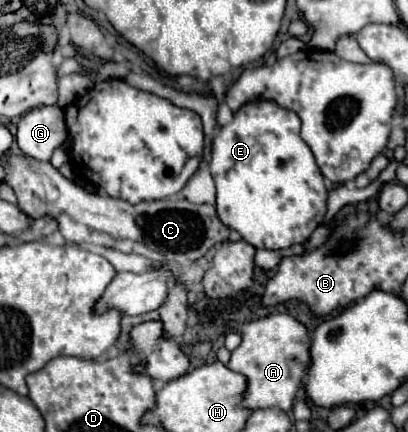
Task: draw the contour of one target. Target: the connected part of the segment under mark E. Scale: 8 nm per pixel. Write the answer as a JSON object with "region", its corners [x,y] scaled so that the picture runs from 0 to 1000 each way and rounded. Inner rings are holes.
{"region":[[[625,229],[581,252],[571,280],[547,289],[522,317],[522,368],[512,387],[532,433],[532,498],[547,521],[581,535],[625,576],[703,576],[723,563],[748,563],[797,502],[797,414],[733,303],[738,280],[723,257],[694,252],[659,229]]]}

